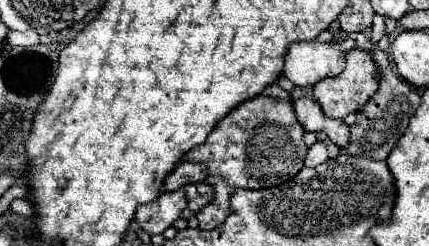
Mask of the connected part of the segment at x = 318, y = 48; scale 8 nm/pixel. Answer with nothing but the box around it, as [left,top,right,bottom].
[283,42,343,86]

